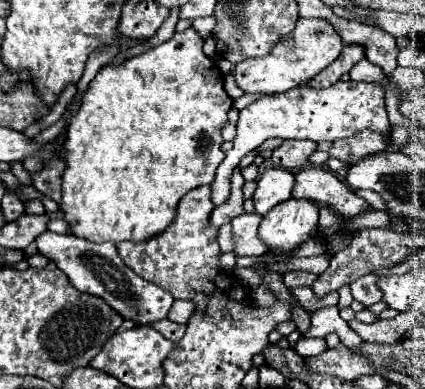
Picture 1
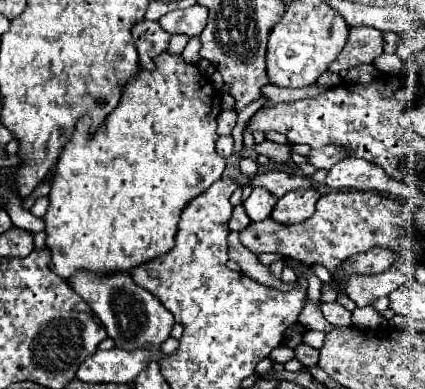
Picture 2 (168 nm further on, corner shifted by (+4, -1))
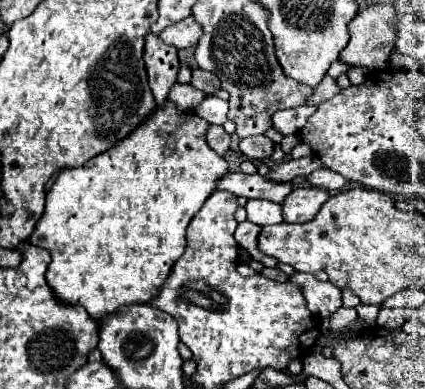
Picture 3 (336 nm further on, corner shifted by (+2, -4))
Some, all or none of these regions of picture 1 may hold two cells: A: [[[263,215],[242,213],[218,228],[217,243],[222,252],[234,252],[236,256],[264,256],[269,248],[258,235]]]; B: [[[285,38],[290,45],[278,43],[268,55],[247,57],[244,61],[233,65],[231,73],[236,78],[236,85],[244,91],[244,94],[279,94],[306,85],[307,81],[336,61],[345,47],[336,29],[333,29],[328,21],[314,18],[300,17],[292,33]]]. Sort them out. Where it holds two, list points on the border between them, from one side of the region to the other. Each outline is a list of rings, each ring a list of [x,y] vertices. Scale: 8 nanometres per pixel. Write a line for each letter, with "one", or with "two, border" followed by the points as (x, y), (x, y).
A: two, border (228, 223), (231, 227), (230, 232), (234, 251)
B: one

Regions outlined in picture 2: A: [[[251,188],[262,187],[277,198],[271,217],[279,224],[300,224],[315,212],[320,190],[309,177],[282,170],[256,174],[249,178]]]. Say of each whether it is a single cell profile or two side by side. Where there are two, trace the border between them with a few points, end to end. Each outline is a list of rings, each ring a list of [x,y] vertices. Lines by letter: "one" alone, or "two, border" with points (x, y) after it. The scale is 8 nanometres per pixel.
A: two, border (315, 185), (297, 187), (287, 191), (277, 199)

